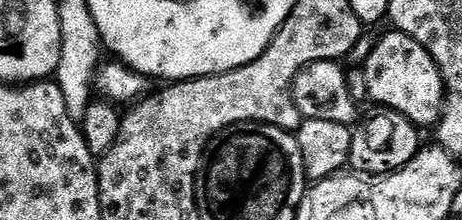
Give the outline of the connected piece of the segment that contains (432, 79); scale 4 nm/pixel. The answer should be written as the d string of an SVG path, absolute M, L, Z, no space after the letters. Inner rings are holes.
M390 29L386 36L378 39L376 49L372 49L372 57L368 57L368 61L364 64L364 70L368 77L370 99L378 102L379 108L395 111L408 117L408 121L412 121L419 129L433 128L441 119L442 110L446 104L446 86L440 77L440 69L436 65L436 61L432 61L428 49L424 49L424 45L420 45L420 41L408 37L402 31Z

